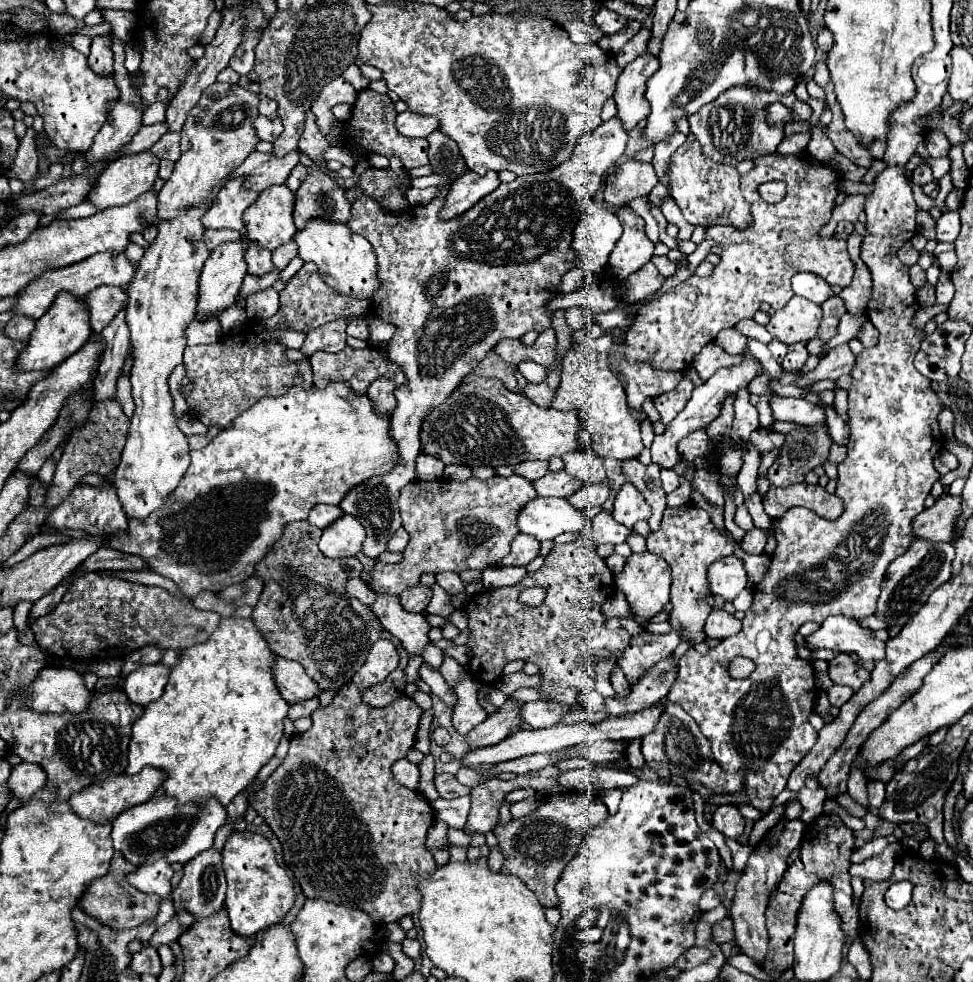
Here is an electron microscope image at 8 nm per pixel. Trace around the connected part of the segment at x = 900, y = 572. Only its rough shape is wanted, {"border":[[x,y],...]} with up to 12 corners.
{"border":[[915,539],[889,563],[877,613],[905,627],[951,577],[955,547]]}

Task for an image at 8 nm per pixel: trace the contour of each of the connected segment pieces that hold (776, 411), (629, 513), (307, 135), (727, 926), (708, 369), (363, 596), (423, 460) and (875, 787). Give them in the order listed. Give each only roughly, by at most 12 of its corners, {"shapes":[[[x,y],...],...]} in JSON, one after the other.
{"shapes":[[[775,397],[777,421],[801,425],[825,423],[825,407],[807,399]],[[631,483],[615,497],[613,519],[627,527],[651,509]],[[307,111],[305,131],[299,151],[311,159],[321,159],[327,141],[323,139],[317,117]],[[731,919],[713,925],[715,941],[729,943],[735,939]],[[715,341],[695,355],[693,367],[701,379],[717,369],[733,367],[743,355],[729,355]],[[351,579],[347,593],[361,603],[375,603],[377,595],[363,579]],[[421,453],[417,479],[435,481],[443,475],[443,461]],[[869,781],[869,805],[879,807],[885,799],[885,785]]]}

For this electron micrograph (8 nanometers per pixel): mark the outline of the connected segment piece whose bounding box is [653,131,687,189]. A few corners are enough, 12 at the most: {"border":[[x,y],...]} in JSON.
{"border":[[683,133],[671,135],[655,147],[655,171],[669,189],[667,169],[673,153],[687,141]]}

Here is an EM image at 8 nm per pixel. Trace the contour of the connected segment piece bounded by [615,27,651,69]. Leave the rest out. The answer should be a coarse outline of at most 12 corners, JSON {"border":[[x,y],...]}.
{"border":[[641,27],[631,41],[615,55],[623,69],[645,51],[651,29]]}

